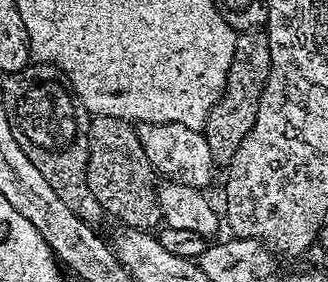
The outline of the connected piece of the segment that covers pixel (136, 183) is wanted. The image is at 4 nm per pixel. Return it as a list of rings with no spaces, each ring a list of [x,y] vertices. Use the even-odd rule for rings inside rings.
[[[95,116],[89,121],[89,157],[87,158],[87,186],[91,194],[101,203],[102,213],[114,216],[126,228],[142,230],[156,229],[156,224],[162,223],[159,202],[157,201],[157,185],[155,171],[144,153],[138,136],[138,129],[130,121],[111,118],[110,116]]]

